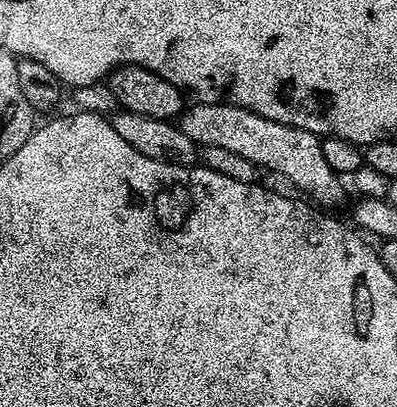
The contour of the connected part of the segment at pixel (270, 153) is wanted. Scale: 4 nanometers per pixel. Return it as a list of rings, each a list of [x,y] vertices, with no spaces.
[[[201,102],[188,105],[177,119],[177,125],[197,147],[225,148],[237,156],[245,156],[254,166],[264,171],[272,170],[287,182],[292,182],[300,195],[306,196],[320,208],[331,208],[343,198],[344,179],[329,168],[321,153],[320,135],[305,128],[293,128],[277,120],[269,120],[249,108],[234,106],[228,102]]]

